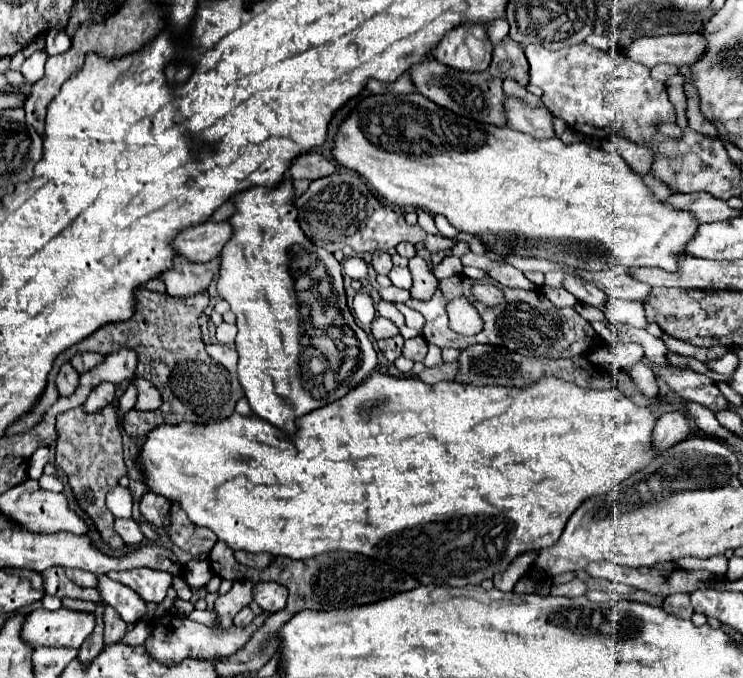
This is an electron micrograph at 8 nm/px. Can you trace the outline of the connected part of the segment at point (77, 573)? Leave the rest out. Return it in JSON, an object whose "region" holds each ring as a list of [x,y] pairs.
{"region":[[[70,569],[70,571],[66,571],[66,575],[68,575],[70,581],[74,581],[80,587],[98,587],[98,577],[92,575],[92,573],[88,573],[88,571]]]}

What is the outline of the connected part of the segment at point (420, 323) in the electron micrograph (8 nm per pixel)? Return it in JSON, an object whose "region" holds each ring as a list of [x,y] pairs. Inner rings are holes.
{"region":[[[398,303],[396,307],[398,307],[398,309],[402,311],[402,315],[406,317],[406,327],[414,327],[414,329],[422,331],[422,327],[424,327],[424,317],[420,317],[420,313],[418,313],[418,311],[414,311],[414,309],[406,307],[404,303]]]}

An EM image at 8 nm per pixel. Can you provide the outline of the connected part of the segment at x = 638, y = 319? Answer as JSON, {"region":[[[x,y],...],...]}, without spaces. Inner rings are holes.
{"region":[[[608,299],[602,307],[608,323],[612,325],[632,325],[632,327],[646,327],[646,315],[644,315],[644,305],[636,301],[626,301],[626,299]]]}

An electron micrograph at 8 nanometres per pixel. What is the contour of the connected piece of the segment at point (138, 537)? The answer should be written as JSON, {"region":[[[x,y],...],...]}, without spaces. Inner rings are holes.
{"region":[[[114,519],[114,529],[126,545],[140,545],[144,541],[144,535],[134,519]]]}

